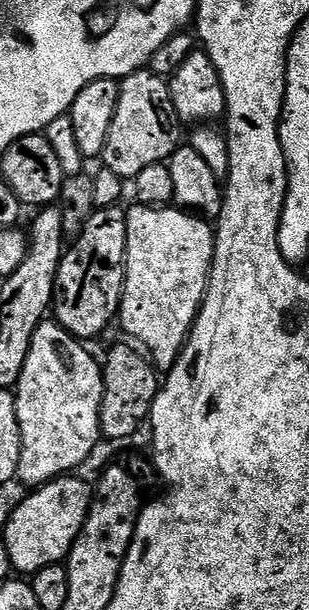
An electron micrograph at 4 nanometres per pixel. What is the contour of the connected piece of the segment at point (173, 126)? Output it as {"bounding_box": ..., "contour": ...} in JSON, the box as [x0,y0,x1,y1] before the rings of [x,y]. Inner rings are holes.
{"bounding_box":[100,69,183,179],"contour":[[[138,69],[120,82],[119,103],[115,107],[115,119],[111,119],[111,131],[107,131],[107,143],[100,160],[124,179],[135,179],[139,171],[152,165],[168,162],[169,157],[183,144],[183,122],[175,111],[171,91],[166,78],[152,69]]]}

